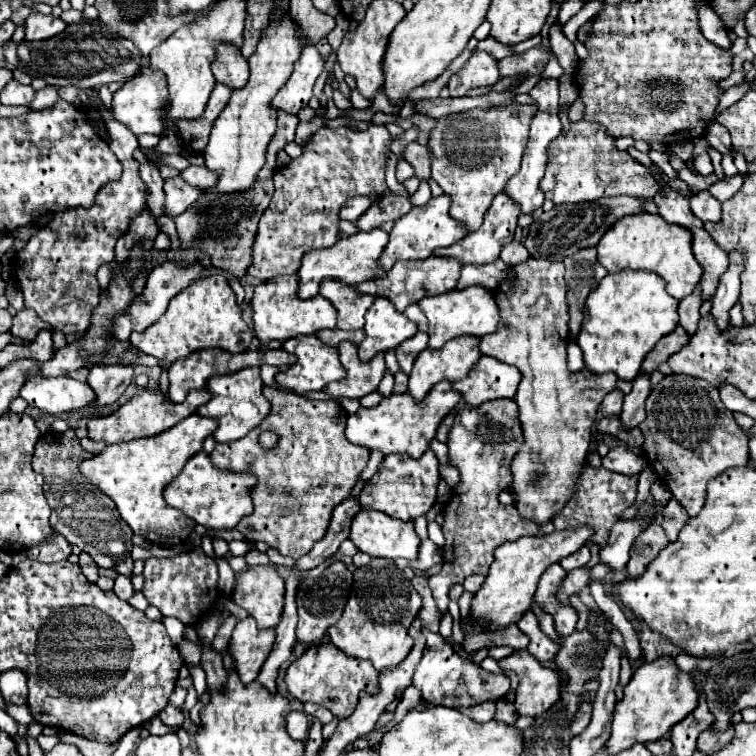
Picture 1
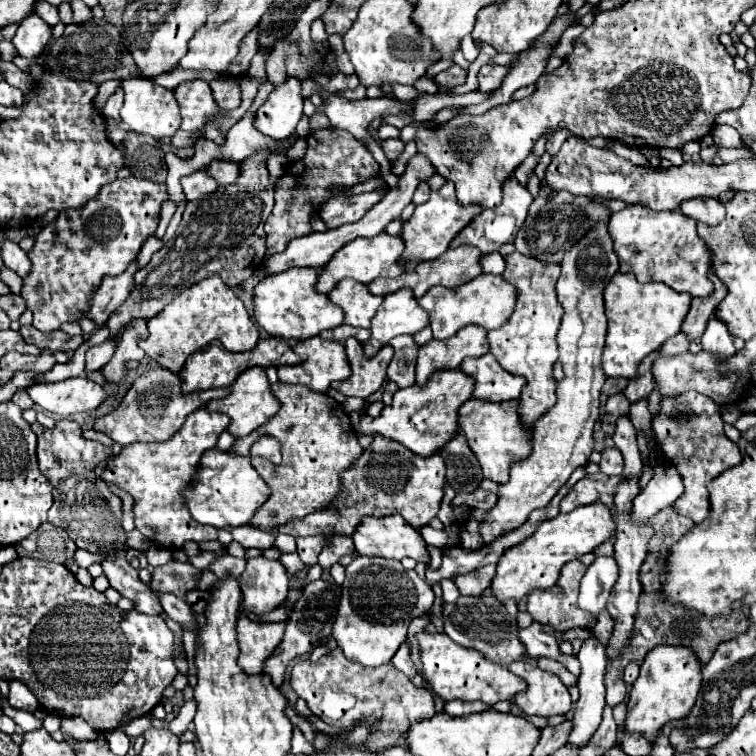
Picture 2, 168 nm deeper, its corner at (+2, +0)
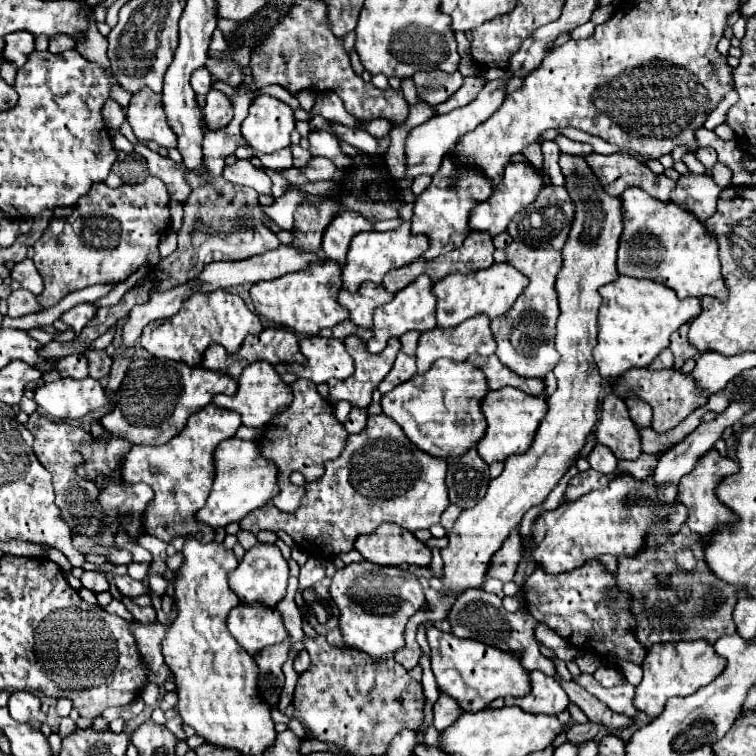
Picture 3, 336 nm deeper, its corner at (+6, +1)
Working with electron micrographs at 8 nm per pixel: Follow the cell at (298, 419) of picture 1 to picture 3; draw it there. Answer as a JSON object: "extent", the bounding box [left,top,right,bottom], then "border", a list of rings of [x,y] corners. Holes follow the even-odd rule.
{"extent":[257,379,347,511],"border":[[[297,379],[295,383],[291,383],[291,387],[293,387],[293,403],[267,425],[265,435],[257,441],[261,455],[277,463],[281,493],[271,503],[281,511],[297,509],[305,495],[305,487],[293,485],[289,481],[289,475],[293,471],[299,471],[305,477],[305,481],[319,479],[323,475],[323,463],[329,459],[337,459],[347,441],[347,431],[343,423],[339,423],[337,417],[333,415],[333,405],[317,393],[313,381]]]}

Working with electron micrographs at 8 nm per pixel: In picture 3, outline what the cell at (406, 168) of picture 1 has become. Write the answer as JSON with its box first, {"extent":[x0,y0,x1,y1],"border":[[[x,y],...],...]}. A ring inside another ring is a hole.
{"extent":[323,211,371,265],"border":[[[341,211],[331,225],[327,227],[325,235],[323,235],[323,253],[337,261],[339,265],[345,265],[345,253],[349,251],[349,241],[361,233],[371,229],[371,223],[361,217],[355,211]]]}

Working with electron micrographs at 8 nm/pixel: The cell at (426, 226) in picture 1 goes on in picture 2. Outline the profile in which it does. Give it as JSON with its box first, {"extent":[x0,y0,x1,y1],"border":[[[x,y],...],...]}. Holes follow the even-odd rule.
{"extent":[399,182,481,270],"border":[[[445,182],[445,186],[437,192],[431,192],[429,200],[419,204],[409,220],[403,222],[403,232],[401,238],[405,242],[405,250],[399,258],[399,264],[405,270],[413,270],[417,262],[423,260],[435,260],[441,256],[447,248],[449,242],[481,212],[481,206],[461,206],[455,198],[455,186],[451,182]]]}

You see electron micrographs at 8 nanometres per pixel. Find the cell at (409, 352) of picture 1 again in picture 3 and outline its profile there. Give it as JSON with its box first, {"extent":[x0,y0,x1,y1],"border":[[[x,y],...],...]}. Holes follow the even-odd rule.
{"extent":[379,353,417,395],"border":[[[399,353],[399,355],[397,355],[397,361],[395,361],[395,365],[393,365],[393,369],[391,369],[389,375],[385,377],[385,381],[381,381],[379,393],[385,395],[387,391],[391,391],[393,387],[397,387],[399,383],[409,381],[415,373],[417,373],[415,359],[413,359],[413,357],[407,357],[405,353]]]}

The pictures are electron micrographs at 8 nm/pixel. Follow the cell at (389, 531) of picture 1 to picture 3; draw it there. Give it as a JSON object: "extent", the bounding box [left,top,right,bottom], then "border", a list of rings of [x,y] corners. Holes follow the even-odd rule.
{"extent":[355,523,431,567],"border":[[[383,523],[375,533],[357,537],[355,549],[375,565],[427,567],[431,563],[431,549],[393,523]]]}

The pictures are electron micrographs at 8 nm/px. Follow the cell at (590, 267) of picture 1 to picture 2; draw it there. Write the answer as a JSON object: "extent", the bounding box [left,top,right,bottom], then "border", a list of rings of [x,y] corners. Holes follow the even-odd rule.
{"extent":[481,224,619,542],"border":[[[607,224],[589,230],[563,258],[561,276],[557,280],[557,296],[565,310],[557,332],[559,360],[563,362],[565,380],[557,386],[557,404],[533,426],[531,454],[511,466],[511,478],[499,486],[499,502],[491,508],[489,518],[481,522],[481,536],[493,542],[497,536],[519,528],[535,508],[551,502],[557,490],[567,482],[577,466],[583,466],[593,452],[593,426],[599,418],[599,394],[605,382],[601,370],[601,352],[607,334],[607,318],[603,308],[603,288],[619,268]]]}

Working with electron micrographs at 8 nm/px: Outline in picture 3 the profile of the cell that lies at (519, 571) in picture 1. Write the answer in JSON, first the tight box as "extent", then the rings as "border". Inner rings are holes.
{"extent":[525,473,687,573],"border":[[[653,473],[645,479],[617,475],[605,489],[591,491],[577,501],[565,501],[555,511],[539,515],[535,523],[533,547],[525,555],[531,555],[545,569],[545,573],[565,573],[585,565],[587,561],[595,561],[601,555],[637,555],[641,549],[645,549],[645,537],[649,537],[651,529],[673,535],[683,527],[685,517],[687,509],[681,505],[681,501],[677,501],[677,485],[659,487],[653,481]],[[633,491],[641,493],[645,501],[641,501],[639,507],[635,505],[629,509],[629,505],[625,505],[625,497],[629,497]]]}

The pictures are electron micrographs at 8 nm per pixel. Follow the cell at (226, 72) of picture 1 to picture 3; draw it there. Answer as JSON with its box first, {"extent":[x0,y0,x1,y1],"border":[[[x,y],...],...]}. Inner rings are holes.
{"extent":[203,91,233,131],"border":[[[209,91],[207,103],[203,107],[203,115],[207,121],[207,129],[215,131],[215,129],[223,129],[225,125],[229,125],[231,117],[233,117],[229,97],[223,95],[221,91]]]}

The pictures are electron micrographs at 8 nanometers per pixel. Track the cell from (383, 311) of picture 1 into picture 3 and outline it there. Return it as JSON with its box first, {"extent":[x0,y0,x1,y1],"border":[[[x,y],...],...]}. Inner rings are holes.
{"extent":[367,275,437,353],"border":[[[421,275],[411,285],[407,285],[401,291],[397,291],[393,301],[389,301],[387,305],[381,305],[381,307],[375,309],[375,315],[373,315],[373,319],[375,319],[375,325],[373,325],[375,335],[373,335],[373,339],[367,341],[369,353],[381,353],[391,337],[401,337],[403,333],[413,331],[413,329],[419,331],[419,333],[429,331],[429,329],[433,329],[437,325],[437,321],[435,321],[435,305],[437,305],[437,301],[435,301],[435,295],[433,295],[433,285],[435,283],[431,281],[431,277]]]}

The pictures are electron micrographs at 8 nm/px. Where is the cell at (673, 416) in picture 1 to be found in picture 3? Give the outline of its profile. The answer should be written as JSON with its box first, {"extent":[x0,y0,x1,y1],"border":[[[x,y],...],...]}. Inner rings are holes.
{"extent":[679,449,739,537],"border":[[[711,449],[705,457],[701,457],[695,465],[695,469],[691,473],[687,473],[681,481],[679,481],[679,499],[687,505],[689,509],[689,519],[687,519],[687,527],[695,533],[699,533],[701,537],[711,537],[719,525],[733,525],[737,523],[737,515],[727,509],[715,495],[715,487],[719,485],[721,479],[733,475],[739,471],[739,465],[733,459],[723,459],[715,449]]]}

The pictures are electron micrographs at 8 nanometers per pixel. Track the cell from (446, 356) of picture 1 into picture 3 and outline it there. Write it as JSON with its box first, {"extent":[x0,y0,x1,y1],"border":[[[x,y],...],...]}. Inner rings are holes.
{"extent":[417,313,497,373],"border":[[[483,313],[477,315],[477,317],[471,317],[455,327],[449,327],[449,329],[441,329],[441,327],[435,327],[431,331],[425,331],[421,333],[419,337],[419,347],[417,347],[417,373],[425,373],[433,361],[441,359],[441,357],[449,357],[453,361],[465,361],[469,355],[477,353],[477,355],[493,355],[497,349],[495,345],[495,337],[489,329],[489,317],[485,317]]]}

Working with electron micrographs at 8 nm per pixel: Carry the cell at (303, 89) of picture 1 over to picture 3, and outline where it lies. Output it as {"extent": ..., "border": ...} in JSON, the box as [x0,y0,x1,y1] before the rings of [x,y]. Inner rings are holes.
{"extent":[241,95,295,155],"border":[[[261,95],[251,103],[249,115],[241,125],[241,135],[259,155],[289,147],[293,129],[295,117],[291,107],[271,95]]]}

